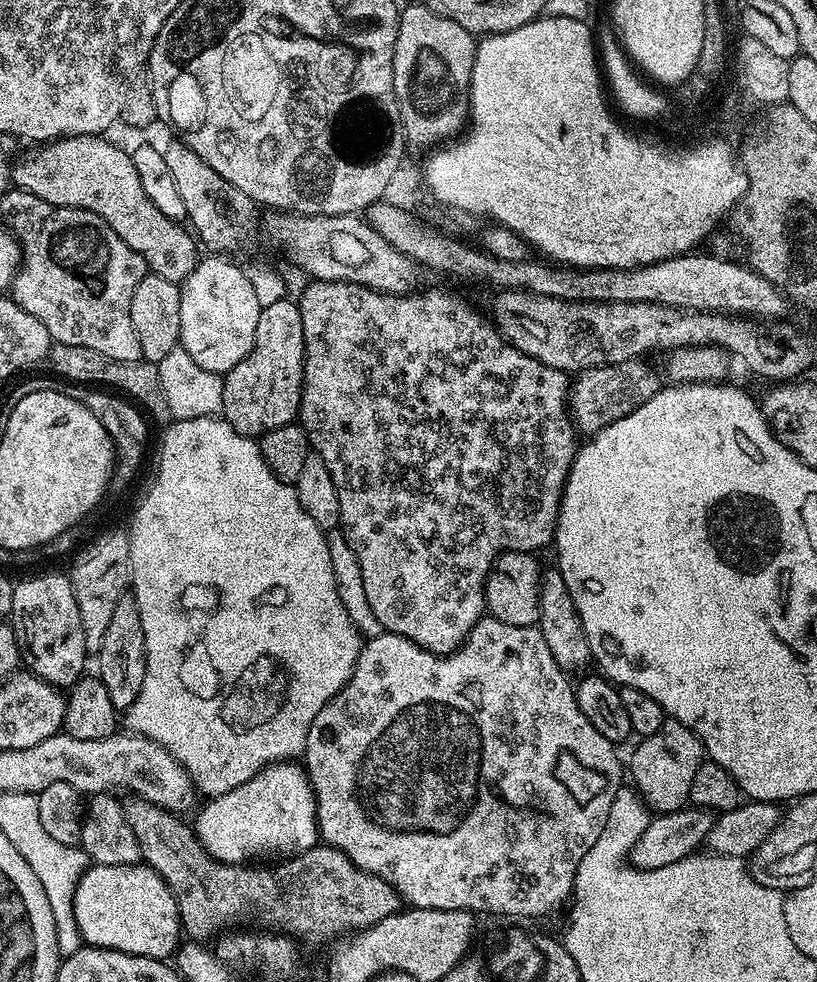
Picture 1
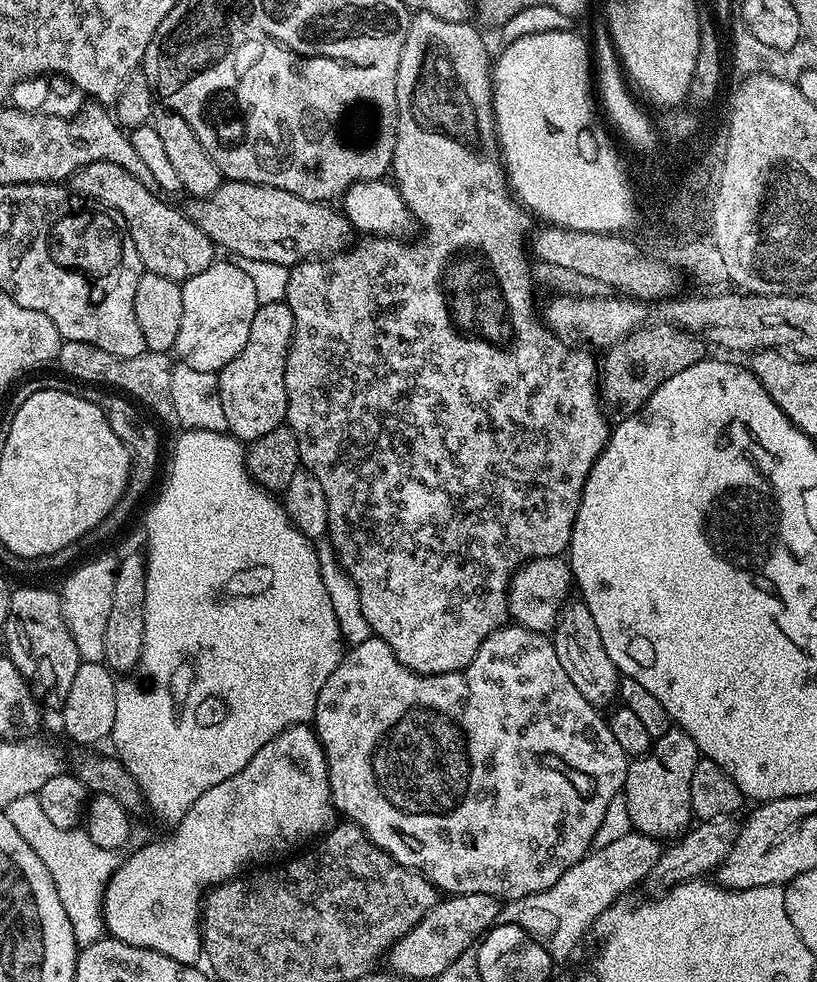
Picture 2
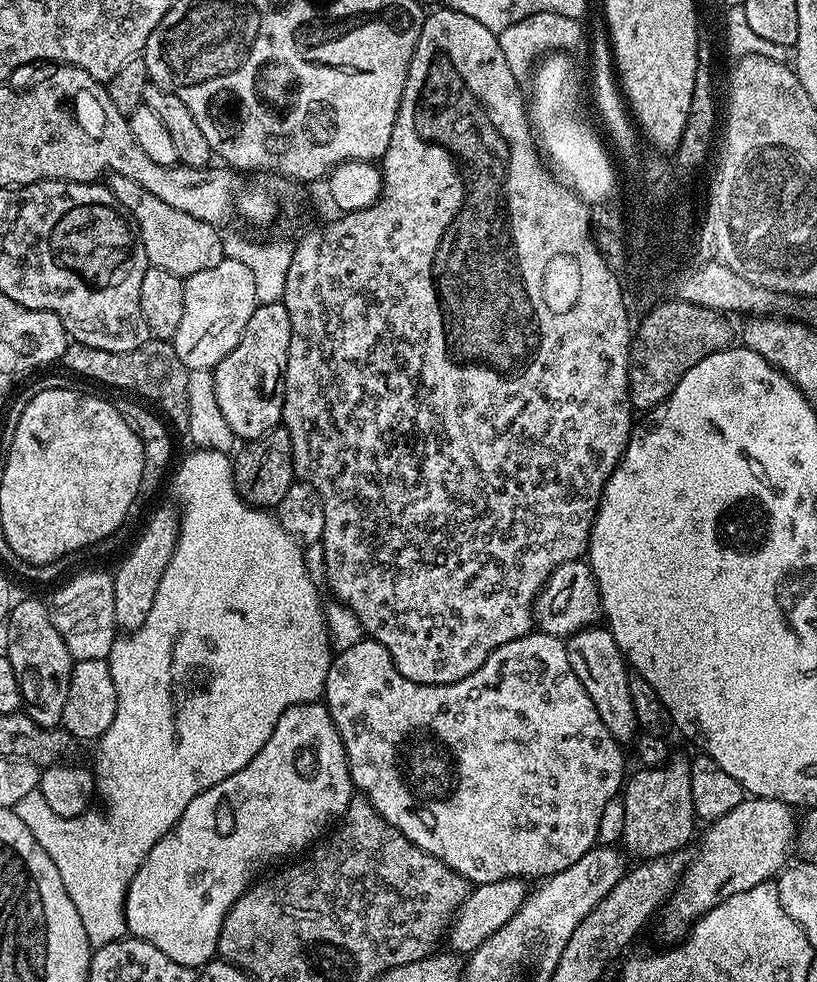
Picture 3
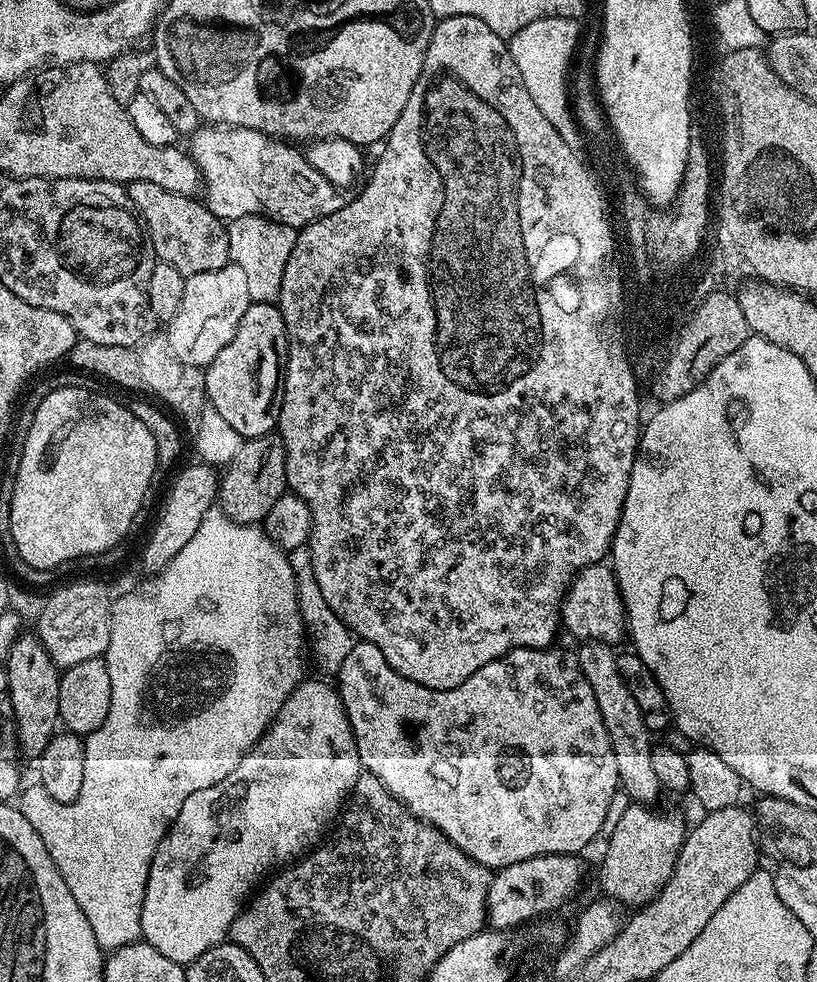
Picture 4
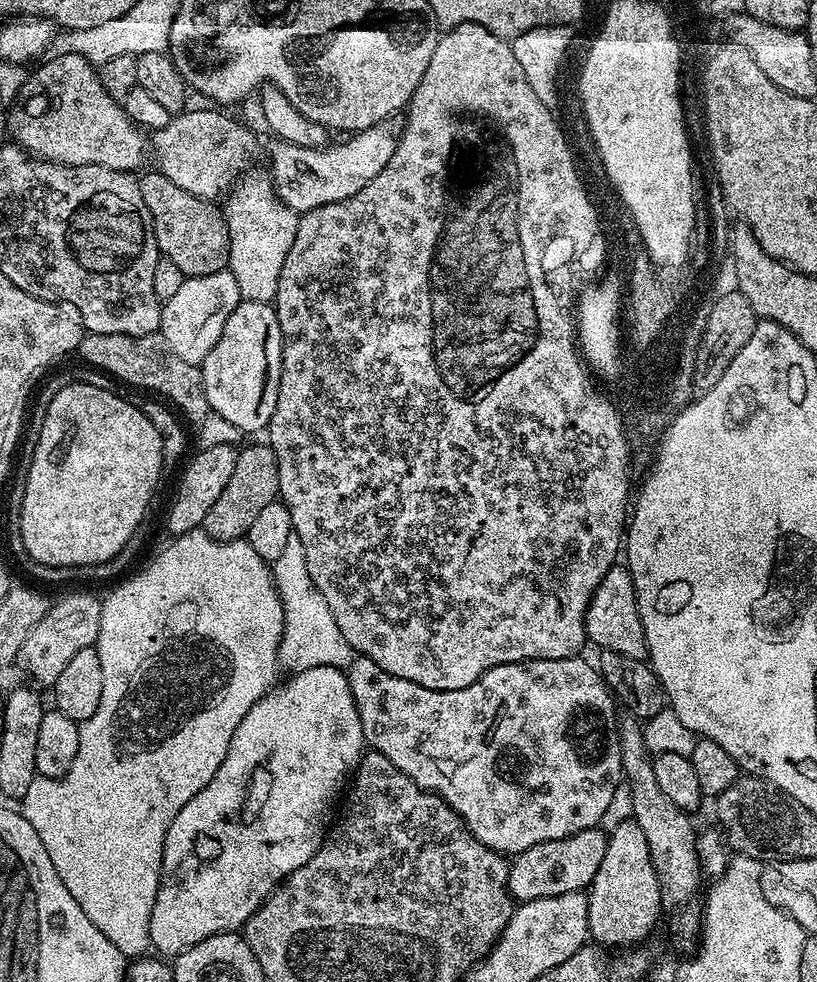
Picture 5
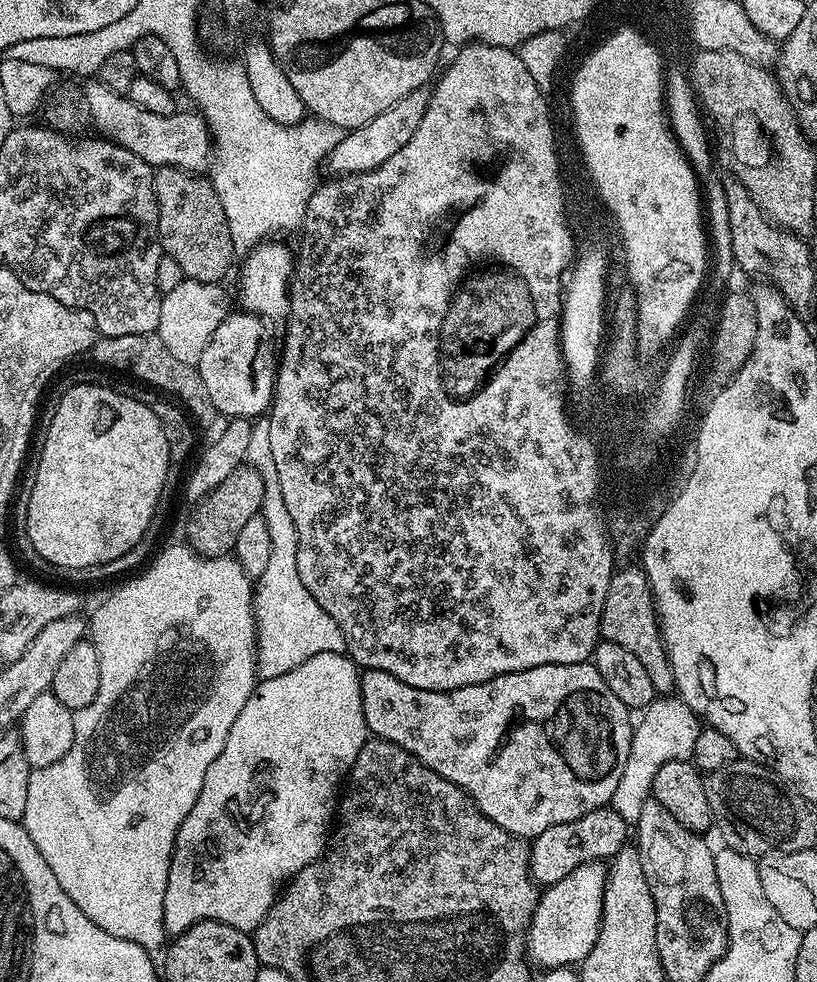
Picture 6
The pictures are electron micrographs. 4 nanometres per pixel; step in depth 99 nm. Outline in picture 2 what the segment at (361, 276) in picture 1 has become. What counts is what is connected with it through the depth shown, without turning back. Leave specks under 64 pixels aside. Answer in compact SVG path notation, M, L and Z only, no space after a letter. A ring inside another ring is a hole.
M224 180L214 194L187 202L187 216L212 239L217 249L225 248L233 257L291 266L342 252L354 240L354 229L343 211L335 212L327 203L298 198L298 194L274 186Z

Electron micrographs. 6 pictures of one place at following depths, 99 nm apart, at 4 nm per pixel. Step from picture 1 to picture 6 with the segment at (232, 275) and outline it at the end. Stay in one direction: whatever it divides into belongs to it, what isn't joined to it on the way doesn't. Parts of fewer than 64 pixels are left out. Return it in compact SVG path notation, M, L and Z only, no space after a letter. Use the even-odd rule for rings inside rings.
M184 279L174 286L174 290L163 293L160 297L160 313L155 335L160 337L162 346L178 358L178 362L199 365L202 350L206 350L206 342L214 338L214 330L222 326L222 322L230 311L228 292L223 283L211 284L197 280Z

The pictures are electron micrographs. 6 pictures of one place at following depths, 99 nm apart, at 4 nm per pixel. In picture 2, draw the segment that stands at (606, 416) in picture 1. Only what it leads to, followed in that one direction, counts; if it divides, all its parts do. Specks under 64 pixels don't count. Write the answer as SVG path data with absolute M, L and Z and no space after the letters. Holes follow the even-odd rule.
M652 322L640 329L639 332L632 332L621 344L607 349L608 361L602 364L602 379L600 382L600 394L607 411L616 418L627 418L640 411L648 399L666 382L666 378L674 378L674 374L682 374L686 366L694 366L699 360L705 359L706 345L698 336L692 336L689 332L683 332L681 328L675 328L672 324L663 322Z

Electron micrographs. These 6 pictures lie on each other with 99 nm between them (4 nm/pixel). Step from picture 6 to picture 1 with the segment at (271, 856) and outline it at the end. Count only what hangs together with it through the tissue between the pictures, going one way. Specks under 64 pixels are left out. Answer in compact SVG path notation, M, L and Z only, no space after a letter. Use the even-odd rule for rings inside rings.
M281 762L278 764L267 764L265 768L258 774L254 774L254 778L250 778L250 782L242 782L242 786L238 786L234 790L230 790L221 796L211 797L207 801L208 804L204 809L199 809L200 817L194 823L194 831L197 838L202 842L202 846L216 860L221 860L223 864L244 864L245 862L256 862L259 856L280 856L276 858L291 858L297 856L300 852L305 852L311 848L317 847L318 829L316 826L316 799L312 793L312 787L308 781L308 774L303 767L296 762ZM143 862L126 866L92 864L78 882L72 909L81 941L93 948L109 948L126 954L167 961L182 940L180 911L176 899L173 898L168 883Z

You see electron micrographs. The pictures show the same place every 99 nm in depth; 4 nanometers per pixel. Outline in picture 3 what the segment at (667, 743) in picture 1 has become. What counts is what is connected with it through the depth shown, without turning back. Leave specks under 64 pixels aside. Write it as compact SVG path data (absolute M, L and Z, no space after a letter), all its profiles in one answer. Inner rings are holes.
M669 758L664 764L659 764L656 768L641 767L640 772L636 772L627 777L622 788L622 799L625 806L625 824L622 837L622 844L629 853L640 856L641 861L652 860L655 856L665 856L671 852L679 852L687 849L688 839L692 836L692 831L698 825L698 817L694 810L694 798L690 794L690 770L691 763L687 759L676 760Z

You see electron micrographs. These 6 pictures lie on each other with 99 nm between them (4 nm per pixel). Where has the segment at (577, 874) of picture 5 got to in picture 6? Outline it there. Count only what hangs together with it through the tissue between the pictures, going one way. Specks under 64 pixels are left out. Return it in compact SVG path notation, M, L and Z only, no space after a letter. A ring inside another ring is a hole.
M605 806L578 818L574 822L562 822L558 826L550 826L550 830L542 830L531 841L530 870L532 879L537 885L547 886L554 882L562 882L566 874L578 870L578 866L593 862L608 862L625 847L630 836L630 824L623 820L622 815L611 806Z

